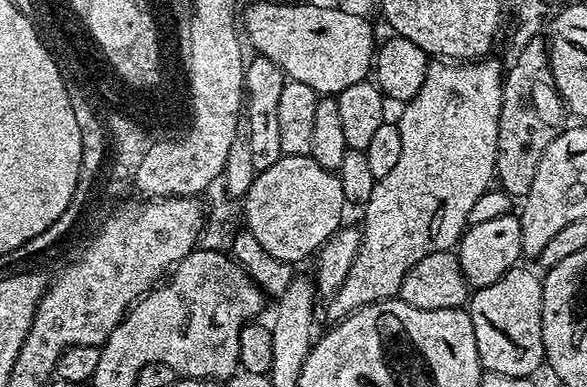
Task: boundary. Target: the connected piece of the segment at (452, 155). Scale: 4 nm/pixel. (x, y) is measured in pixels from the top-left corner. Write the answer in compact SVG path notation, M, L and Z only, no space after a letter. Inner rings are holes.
M484 57L479 61L429 62L426 81L422 81L422 89L418 89L415 97L409 99L407 103L399 108L400 119L398 118L398 126L402 133L402 154L398 156L398 165L394 165L393 171L386 173L386 177L376 180L374 193L370 193L370 201L363 204L364 227L362 226L360 248L354 257L354 265L350 265L350 273L346 273L346 281L342 281L340 288L327 300L328 315L332 318L332 321L345 319L347 315L353 315L355 311L371 303L377 303L383 299L397 298L400 294L402 277L406 277L406 273L410 273L410 269L414 269L414 265L418 265L418 261L422 261L422 257L439 251L451 251L459 244L461 235L469 226L468 218L470 217L470 209L474 206L474 201L478 201L478 197L482 197L482 193L493 186L496 173L498 121L500 120L500 106L502 105L504 75L502 74L502 67L500 71L499 61L492 58Z

